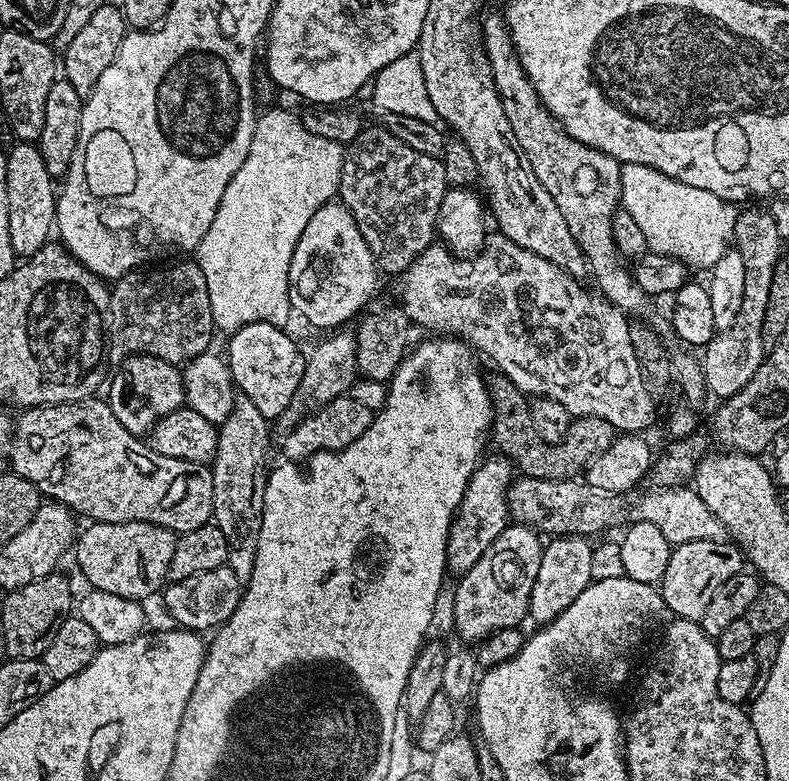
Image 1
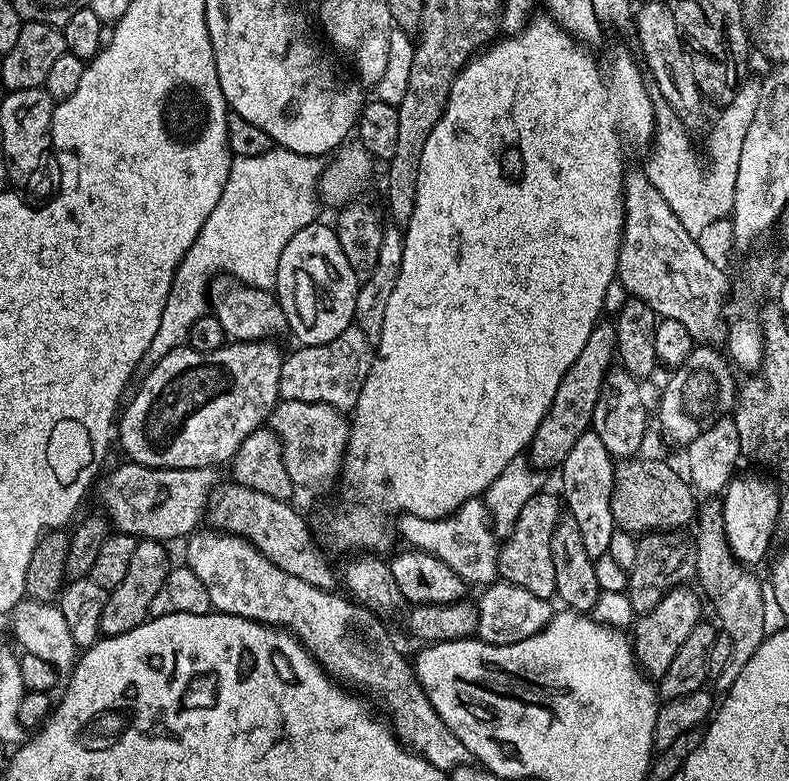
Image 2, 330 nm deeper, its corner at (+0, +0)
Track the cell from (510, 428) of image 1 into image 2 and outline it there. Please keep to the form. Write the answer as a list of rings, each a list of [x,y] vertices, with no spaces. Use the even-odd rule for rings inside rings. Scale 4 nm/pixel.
[[[644,455],[624,458],[616,464],[611,506],[617,525],[633,534],[687,529],[687,524],[697,519],[698,511],[698,500],[689,481],[681,473],[680,477],[666,461],[651,460]]]

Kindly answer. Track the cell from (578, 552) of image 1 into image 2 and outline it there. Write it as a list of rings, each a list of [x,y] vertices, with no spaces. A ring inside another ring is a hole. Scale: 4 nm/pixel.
[[[591,430],[582,434],[578,442],[574,442],[570,454],[566,454],[564,463],[558,469],[561,488],[559,491],[562,493],[563,503],[578,522],[582,543],[586,546],[586,554],[590,554],[593,558],[599,558],[607,553],[610,538],[614,538],[618,530],[611,506],[615,473],[614,457],[610,454],[610,450],[606,450],[602,438],[598,438],[598,434]]]

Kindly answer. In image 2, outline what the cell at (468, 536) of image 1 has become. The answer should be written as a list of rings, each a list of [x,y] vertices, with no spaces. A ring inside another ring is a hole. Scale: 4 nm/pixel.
[[[604,318],[593,326],[586,346],[582,346],[582,354],[574,358],[574,366],[566,370],[562,382],[558,385],[558,394],[554,394],[554,402],[546,418],[542,418],[542,422],[538,422],[538,430],[534,430],[534,438],[526,449],[527,459],[533,468],[559,469],[566,454],[570,454],[574,442],[578,442],[582,434],[590,431],[594,406],[598,406],[598,394],[602,394],[604,379],[616,359],[616,325],[611,319]]]

